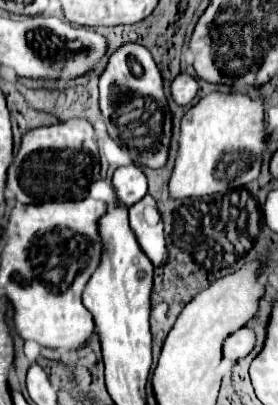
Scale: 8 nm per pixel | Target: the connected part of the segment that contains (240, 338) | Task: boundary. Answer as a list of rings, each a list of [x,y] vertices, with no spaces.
[[[242,329],[240,333],[234,333],[232,337],[228,337],[226,345],[224,345],[224,359],[228,361],[236,361],[236,359],[244,359],[256,345],[256,335],[252,329]]]

